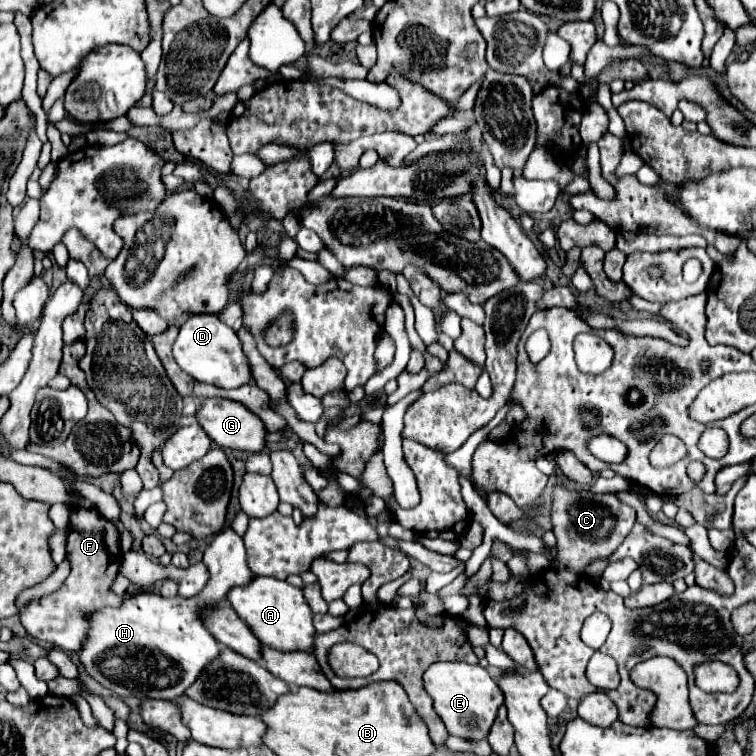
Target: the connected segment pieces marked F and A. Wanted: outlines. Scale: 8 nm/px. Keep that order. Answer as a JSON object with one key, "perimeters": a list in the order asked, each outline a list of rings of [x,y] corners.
{"perimeters":[[[[73,507],[71,509],[71,525],[69,525],[69,555],[71,573],[63,581],[63,585],[33,603],[29,603],[21,613],[21,623],[29,637],[37,641],[47,641],[51,645],[61,647],[63,651],[79,651],[81,641],[87,633],[87,621],[83,617],[85,611],[95,611],[105,605],[121,605],[121,597],[109,591],[119,565],[119,531],[111,521],[101,517],[97,511],[87,511]]],[[[253,577],[251,583],[233,587],[227,595],[227,601],[237,611],[237,615],[249,625],[253,635],[263,643],[279,651],[309,651],[313,649],[313,613],[303,599],[299,587],[289,585],[287,581],[271,577]]]]}

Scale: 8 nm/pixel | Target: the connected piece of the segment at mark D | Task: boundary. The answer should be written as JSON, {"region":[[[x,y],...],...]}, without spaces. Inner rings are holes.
{"region":[[[189,315],[189,319],[179,329],[173,357],[177,365],[199,383],[217,385],[223,389],[239,389],[253,381],[249,361],[237,333],[223,325],[217,315]]]}

